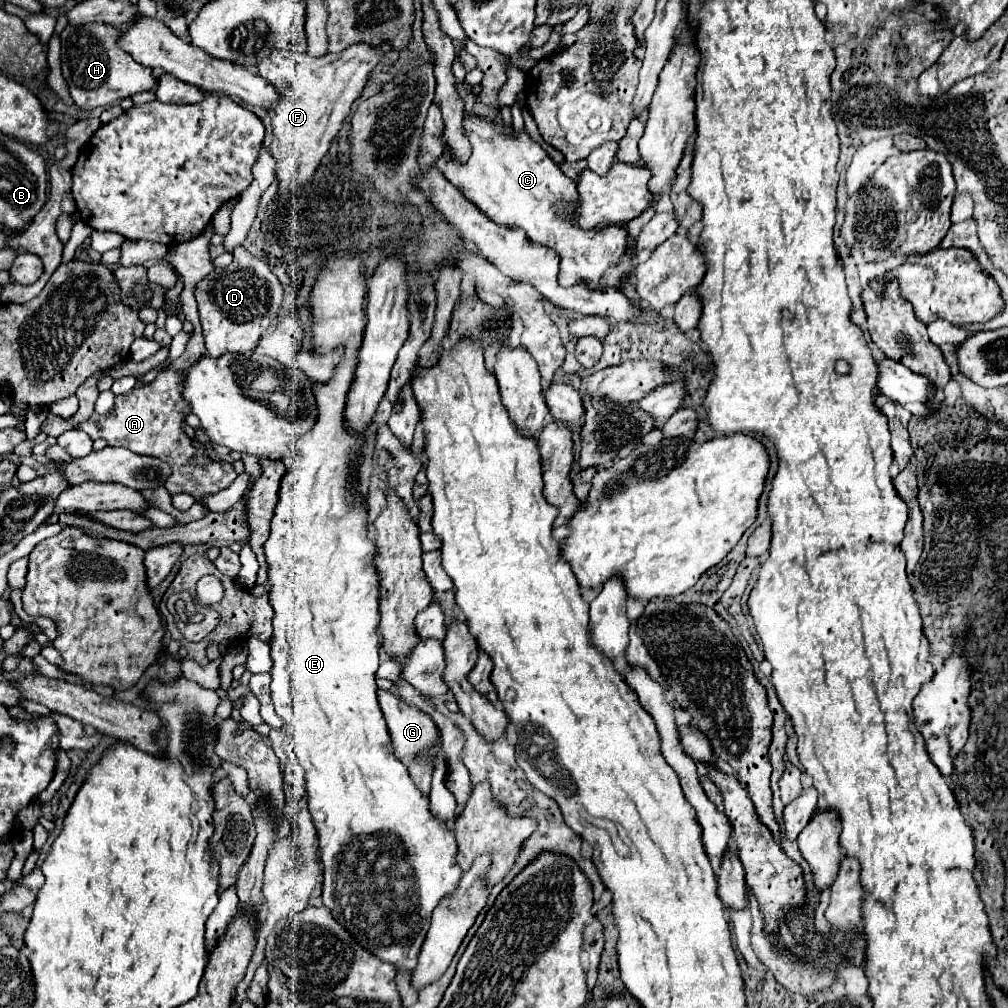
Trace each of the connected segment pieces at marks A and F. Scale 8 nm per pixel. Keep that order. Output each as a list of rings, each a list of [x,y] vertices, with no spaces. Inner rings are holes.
[[[164,370],[146,388],[130,390],[128,394],[116,396],[116,404],[110,414],[100,416],[94,412],[78,428],[84,430],[92,440],[104,438],[110,446],[124,446],[136,454],[164,460],[172,468],[172,474],[166,480],[166,490],[170,494],[188,492],[196,500],[204,500],[206,496],[228,488],[238,474],[232,464],[214,461],[206,452],[194,447],[192,440],[180,428],[184,416],[190,412],[188,402],[180,394],[180,386],[182,372]]]
[[[388,40],[378,46],[370,46],[366,42],[350,44],[338,54],[328,52],[318,58],[312,58],[306,52],[298,54],[292,50],[274,50],[270,58],[264,58],[258,64],[258,74],[282,96],[282,100],[270,112],[274,128],[274,142],[270,148],[274,156],[278,156],[278,196],[288,196],[294,186],[304,186],[304,182],[312,180],[320,160],[330,148],[332,138],[342,128],[352,102],[362,94],[370,72],[390,50],[392,44]]]

